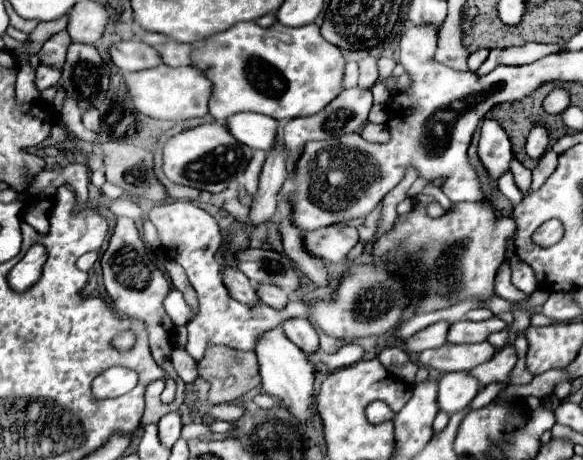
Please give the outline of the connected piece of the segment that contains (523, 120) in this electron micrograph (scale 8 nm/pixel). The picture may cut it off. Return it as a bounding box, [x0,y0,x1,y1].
[485,84,552,168]

